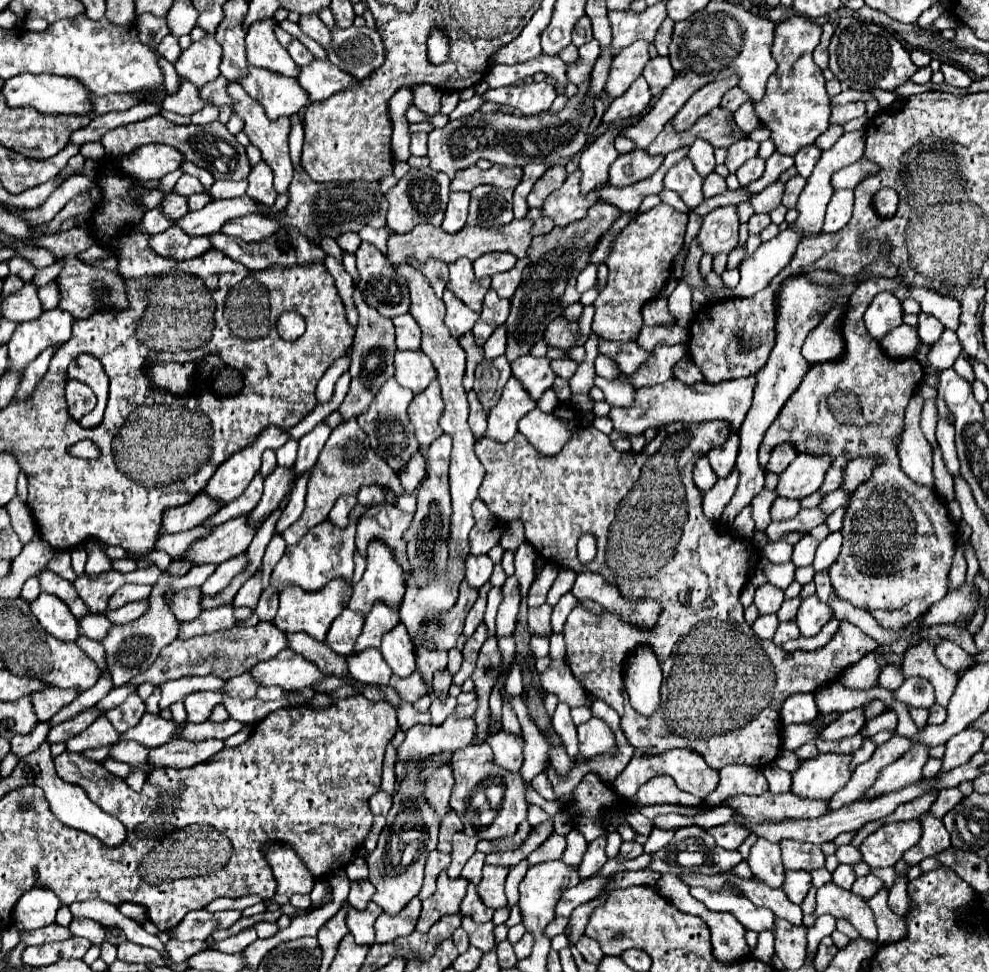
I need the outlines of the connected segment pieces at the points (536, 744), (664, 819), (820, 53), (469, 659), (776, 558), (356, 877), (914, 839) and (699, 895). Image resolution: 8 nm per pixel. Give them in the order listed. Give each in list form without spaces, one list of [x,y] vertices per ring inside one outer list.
[[[505,681],[501,685],[501,699],[505,703],[509,703],[509,707],[515,711],[521,727],[523,727],[523,739],[525,739],[525,747],[523,747],[523,767],[521,767],[521,779],[525,783],[531,783],[531,779],[539,773],[545,771],[545,765],[549,761],[547,751],[551,747],[551,743],[545,739],[545,735],[539,733],[539,729],[533,725],[533,721],[527,717],[527,707],[523,703],[521,697],[507,697],[505,693]]]
[[[659,815],[655,821],[653,821],[659,829],[681,829],[681,827],[693,827],[693,825],[697,825],[697,827],[703,827],[703,825],[699,825],[699,823],[695,823],[695,819],[691,819],[691,817],[681,817],[681,815]]]
[[[825,23],[823,25],[823,35],[821,35],[821,43],[817,45],[817,49],[813,51],[813,61],[821,67],[822,70],[828,68],[829,63],[829,39],[831,39],[831,35],[833,35],[833,27],[829,25],[829,23]]]
[[[481,623],[481,625],[475,629],[475,633],[465,641],[465,647],[463,647],[463,651],[461,651],[461,653],[463,653],[463,665],[461,665],[459,673],[453,675],[453,683],[455,683],[455,685],[463,685],[463,681],[471,677],[473,667],[475,667],[475,661],[477,661],[477,655],[479,655],[479,649],[481,649],[481,645],[485,643],[485,639],[487,639],[487,635],[485,635],[485,625]]]
[[[787,541],[767,543],[767,545],[763,547],[763,553],[767,555],[767,559],[769,559],[771,563],[787,563],[787,561],[791,561],[793,545],[789,545]]]
[[[355,857],[346,868],[346,875],[351,882],[362,881],[368,879],[368,867],[366,861],[362,857]]]
[[[901,821],[887,823],[873,835],[869,835],[859,851],[863,853],[863,861],[869,867],[893,867],[901,855],[917,845],[921,839],[921,823],[919,821]]]
[[[693,887],[691,895],[711,911],[729,911],[749,931],[775,931],[775,915],[771,911],[765,911],[765,907],[753,907],[753,903],[741,899],[741,895],[729,895],[729,891],[713,895],[713,891],[705,891],[705,887]]]

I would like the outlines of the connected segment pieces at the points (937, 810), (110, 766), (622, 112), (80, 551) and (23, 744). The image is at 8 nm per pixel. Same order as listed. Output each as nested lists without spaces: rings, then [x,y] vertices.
[[[953,787],[953,789],[943,789],[943,791],[939,791],[939,797],[937,797],[937,803],[933,803],[933,807],[931,807],[931,815],[933,817],[937,817],[937,819],[941,819],[947,811],[951,811],[959,801],[963,799],[963,793],[957,789],[957,787]]]
[[[113,759],[103,761],[103,767],[105,767],[107,771],[111,771],[113,775],[117,775],[117,777],[127,777],[127,773],[133,771],[133,767],[129,767],[127,763],[119,763],[119,761],[113,761]]]
[[[639,77],[639,79],[633,81],[633,85],[629,87],[629,91],[625,95],[617,97],[615,101],[611,101],[609,109],[605,111],[603,121],[611,123],[611,121],[617,121],[617,119],[635,117],[635,115],[639,115],[641,111],[647,109],[649,101],[651,101],[649,85],[645,83],[643,77]]]
[[[73,548],[70,552],[73,570],[76,575],[80,575],[80,566],[85,566],[87,562],[87,553],[83,548]]]
[[[49,721],[47,723],[37,723],[37,727],[33,727],[31,733],[27,733],[27,735],[15,735],[13,737],[11,751],[19,759],[23,759],[25,755],[33,753],[47,739],[47,733],[49,733]]]

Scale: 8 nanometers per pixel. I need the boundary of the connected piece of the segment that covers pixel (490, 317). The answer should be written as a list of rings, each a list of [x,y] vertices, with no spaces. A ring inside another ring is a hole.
[[[489,289],[487,295],[485,295],[485,299],[483,299],[481,317],[475,323],[475,327],[473,327],[475,343],[477,345],[483,345],[489,339],[489,335],[497,327],[501,327],[505,323],[507,315],[509,315],[509,301],[507,299],[501,299],[493,289]]]

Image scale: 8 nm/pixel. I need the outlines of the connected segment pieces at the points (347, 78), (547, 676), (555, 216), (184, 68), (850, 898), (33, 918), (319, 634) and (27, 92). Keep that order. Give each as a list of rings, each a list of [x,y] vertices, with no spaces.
[[[313,59],[309,65],[301,67],[297,81],[309,95],[309,101],[325,101],[333,93],[357,85],[351,75],[345,75],[339,67],[321,59]]]
[[[551,661],[549,667],[543,673],[539,673],[539,679],[541,679],[541,687],[547,693],[555,693],[559,701],[567,703],[569,707],[591,705],[595,701],[581,685],[577,685],[565,661]]]
[[[579,171],[571,173],[563,183],[563,187],[545,199],[541,213],[549,217],[555,223],[555,227],[567,227],[569,223],[583,219],[589,207],[597,201],[595,195],[597,191],[591,191],[589,195],[581,197],[579,181],[581,181],[581,173]]]
[[[207,35],[205,39],[193,43],[189,49],[181,53],[175,63],[175,69],[181,79],[193,83],[195,87],[203,87],[219,77],[221,63],[221,45]]]
[[[827,883],[817,889],[817,909],[808,919],[814,921],[819,915],[833,915],[835,919],[849,921],[863,939],[877,941],[877,927],[873,921],[873,913],[865,899],[859,895],[837,887],[835,883]]]
[[[33,889],[27,891],[15,905],[13,923],[19,931],[41,929],[55,921],[57,909],[59,909],[59,899],[53,891]]]
[[[331,581],[321,591],[301,591],[299,587],[285,587],[285,591],[279,595],[279,611],[273,619],[273,625],[281,633],[307,633],[317,641],[325,641],[325,631],[329,629],[329,623],[347,607],[351,595],[351,587],[345,587],[345,581]]]
[[[49,73],[41,75],[15,75],[7,79],[1,93],[5,95],[9,107],[33,107],[41,113],[73,113],[73,115],[89,115],[91,107],[91,93],[73,77],[55,77]]]

